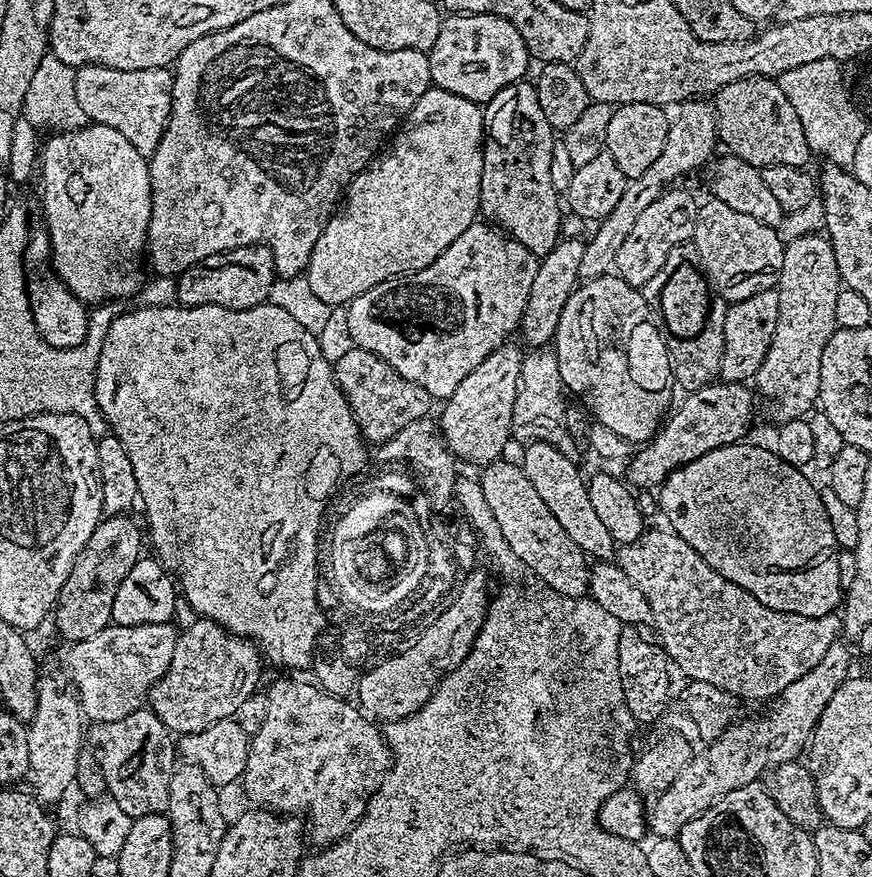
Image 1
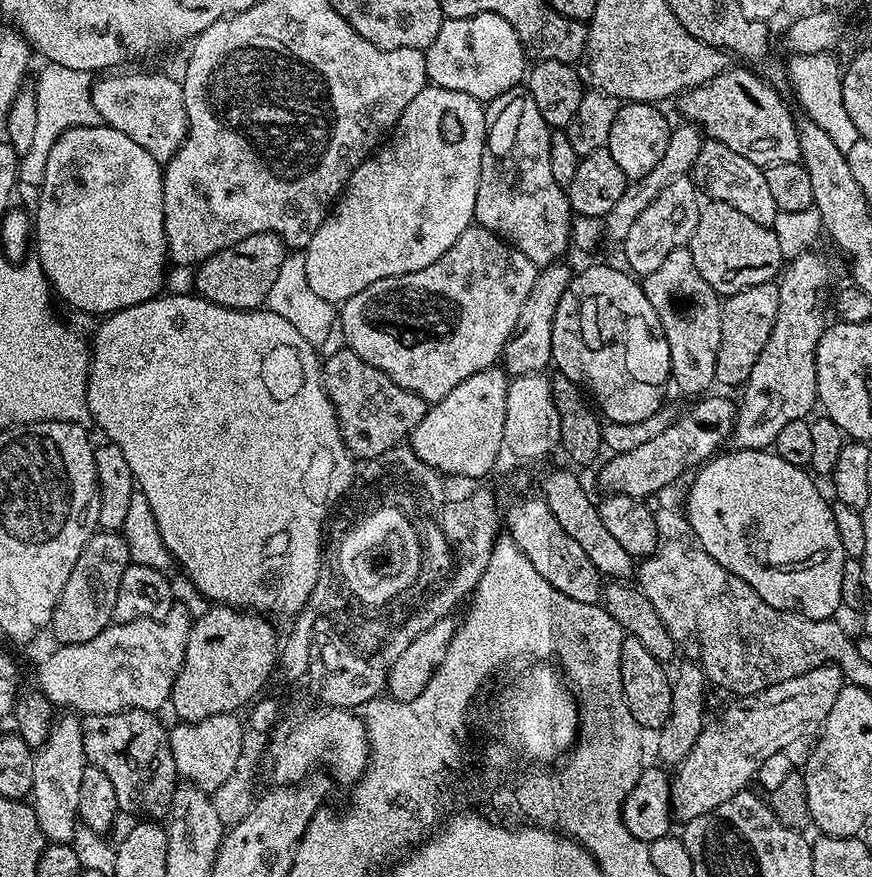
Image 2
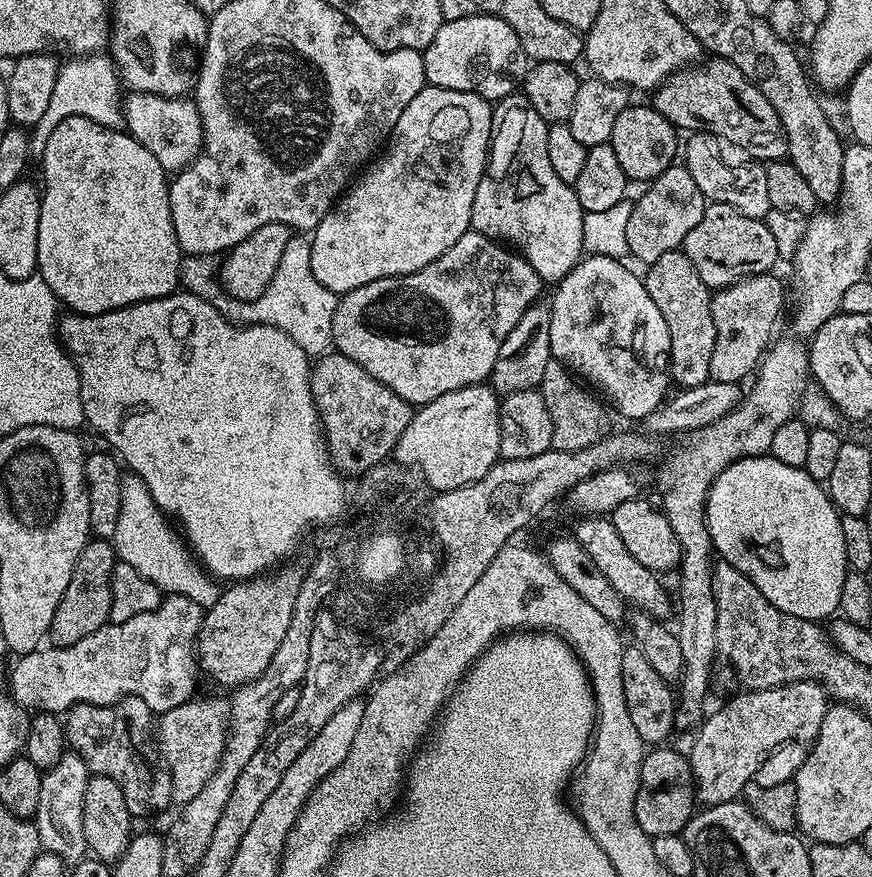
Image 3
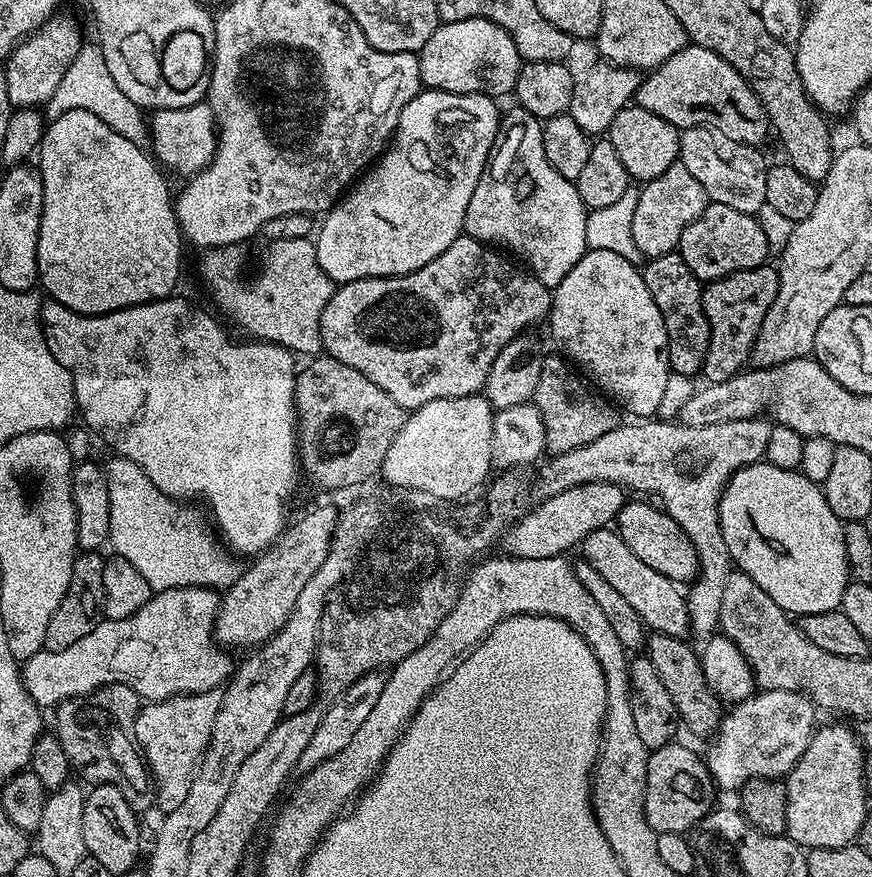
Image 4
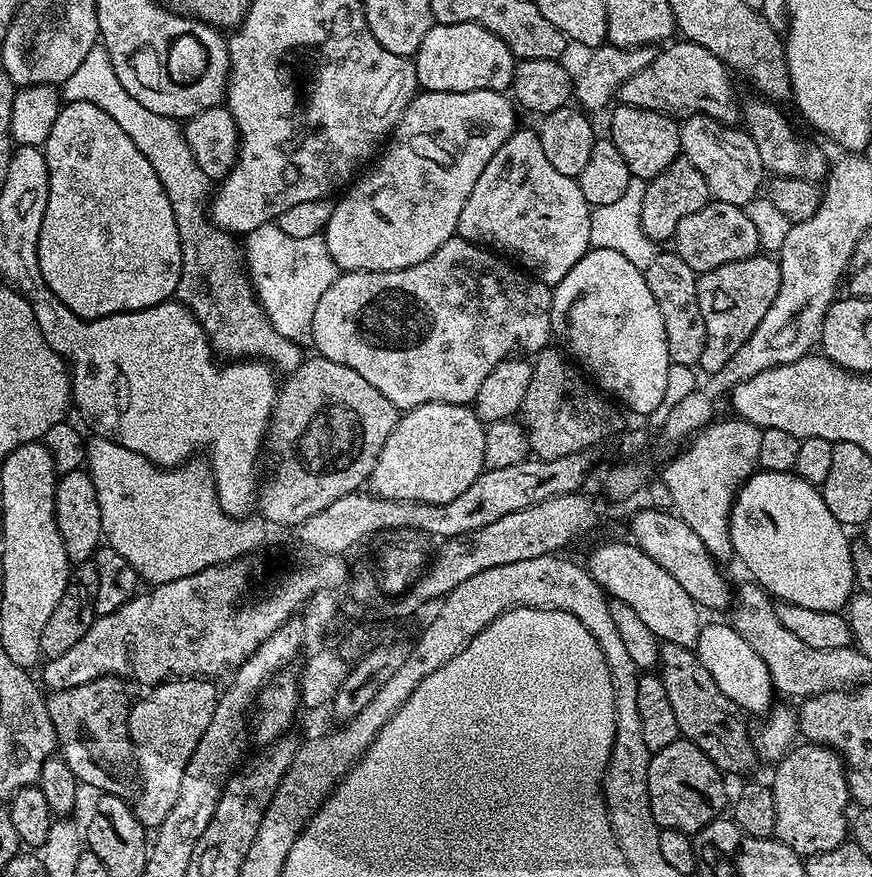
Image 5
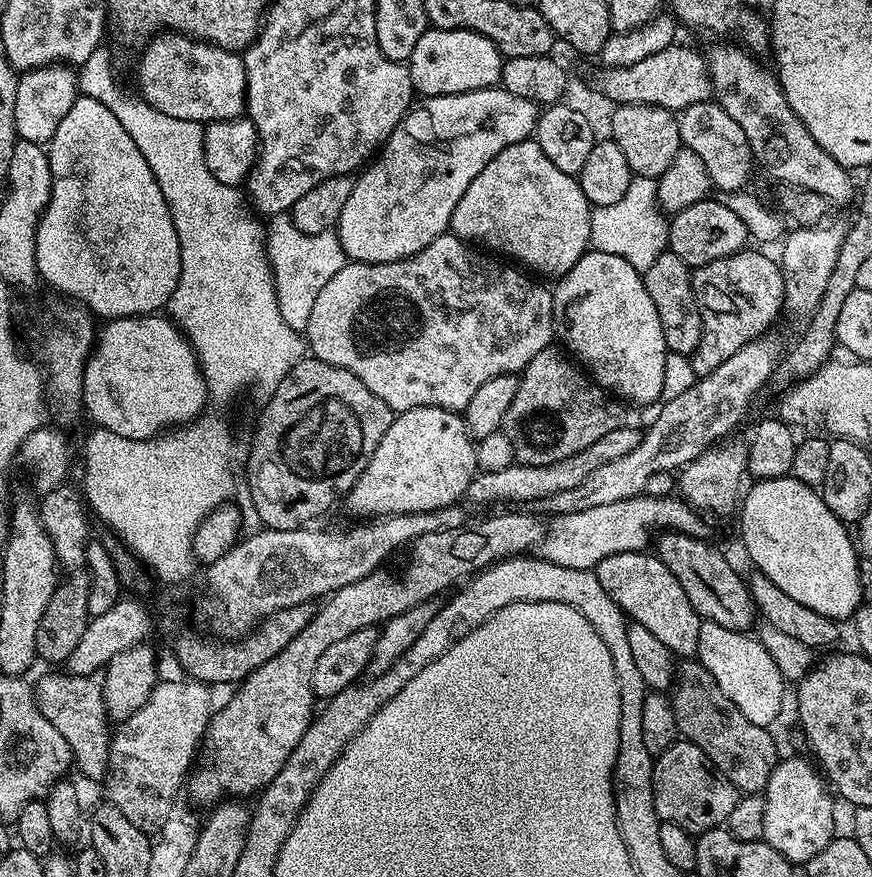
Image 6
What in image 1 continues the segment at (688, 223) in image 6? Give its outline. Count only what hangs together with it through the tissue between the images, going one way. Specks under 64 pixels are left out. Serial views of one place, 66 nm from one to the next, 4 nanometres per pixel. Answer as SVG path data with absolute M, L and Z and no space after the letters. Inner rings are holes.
M715 198L699 205L696 213L696 235L694 243L700 255L700 267L712 285L715 295L725 302L750 298L762 290L776 287L782 274L785 241L777 229L758 222L726 206L726 202Z

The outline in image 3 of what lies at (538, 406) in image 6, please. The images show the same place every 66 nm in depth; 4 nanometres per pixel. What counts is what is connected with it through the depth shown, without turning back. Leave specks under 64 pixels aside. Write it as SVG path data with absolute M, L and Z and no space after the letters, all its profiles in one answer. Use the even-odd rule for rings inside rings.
M557 360L546 362L546 371L542 373L542 382L538 386L538 391L546 402L546 410L550 410L550 422L554 426L553 448L567 452L586 450L586 446L594 446L594 442L603 440L609 435L609 409L603 403L600 405L595 400L597 397Z

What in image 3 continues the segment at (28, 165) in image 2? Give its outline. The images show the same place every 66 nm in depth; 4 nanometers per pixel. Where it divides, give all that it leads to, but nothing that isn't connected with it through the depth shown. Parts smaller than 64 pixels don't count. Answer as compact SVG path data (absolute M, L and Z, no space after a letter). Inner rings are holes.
M93 54L69 59L61 63L58 78L54 82L54 90L50 93L50 102L46 105L46 114L42 114L35 128L30 132L30 152L33 157L43 157L46 142L50 134L54 134L54 126L58 122L66 122L66 118L77 116L92 120L107 128L124 128L122 111L122 84L118 73L108 54Z

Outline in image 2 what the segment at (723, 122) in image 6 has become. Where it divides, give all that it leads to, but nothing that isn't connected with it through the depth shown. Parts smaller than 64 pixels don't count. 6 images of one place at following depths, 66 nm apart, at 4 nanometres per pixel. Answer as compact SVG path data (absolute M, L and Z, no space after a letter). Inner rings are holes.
M705 139L701 143L694 169L694 179L705 193L709 192L712 200L726 202L726 206L734 206L734 210L742 210L742 214L746 214L746 218L754 218L754 222L759 224L770 226L775 222L778 209L773 196L770 195L770 189L766 187L764 169L759 168L754 162L750 162L750 158L742 158L742 154L734 154L734 150L730 150L730 146L722 146L720 140Z

